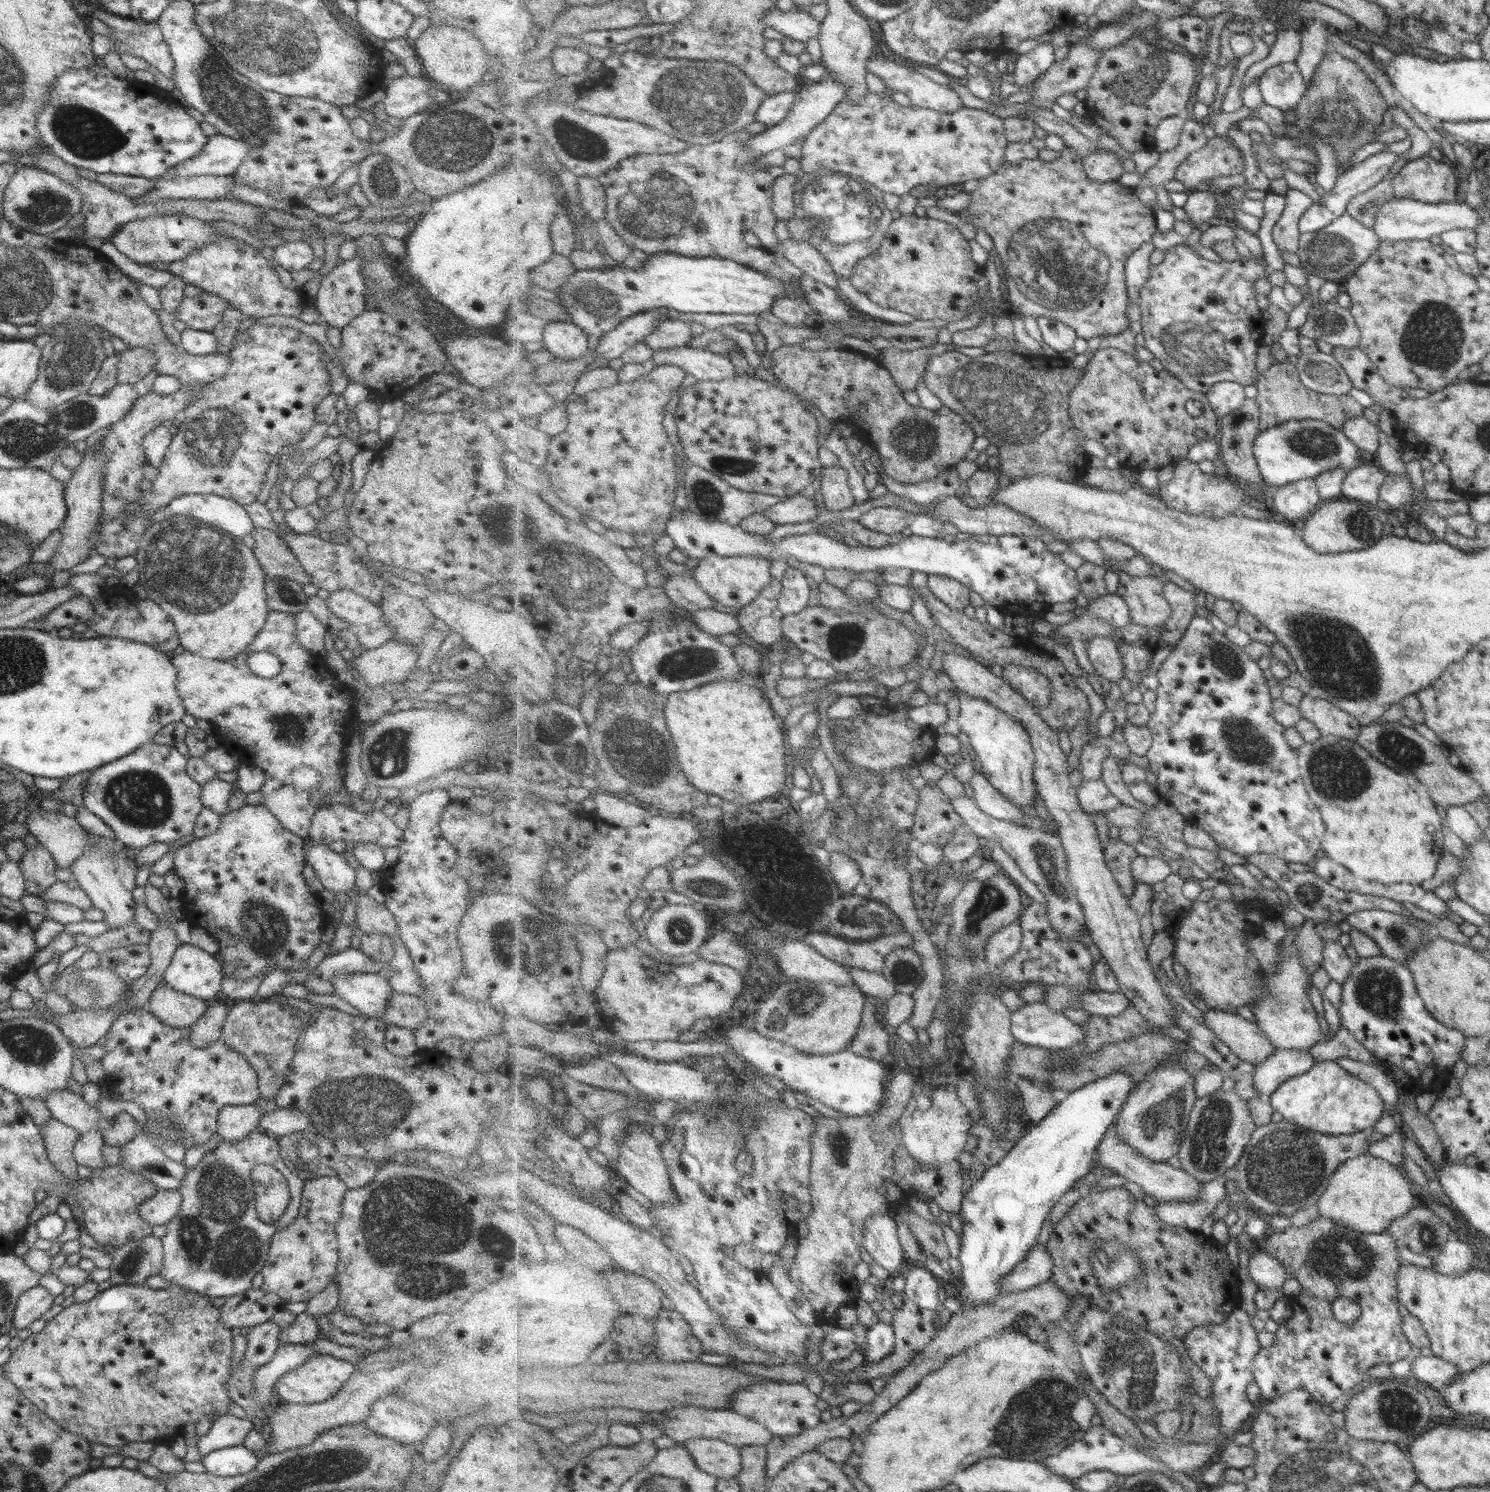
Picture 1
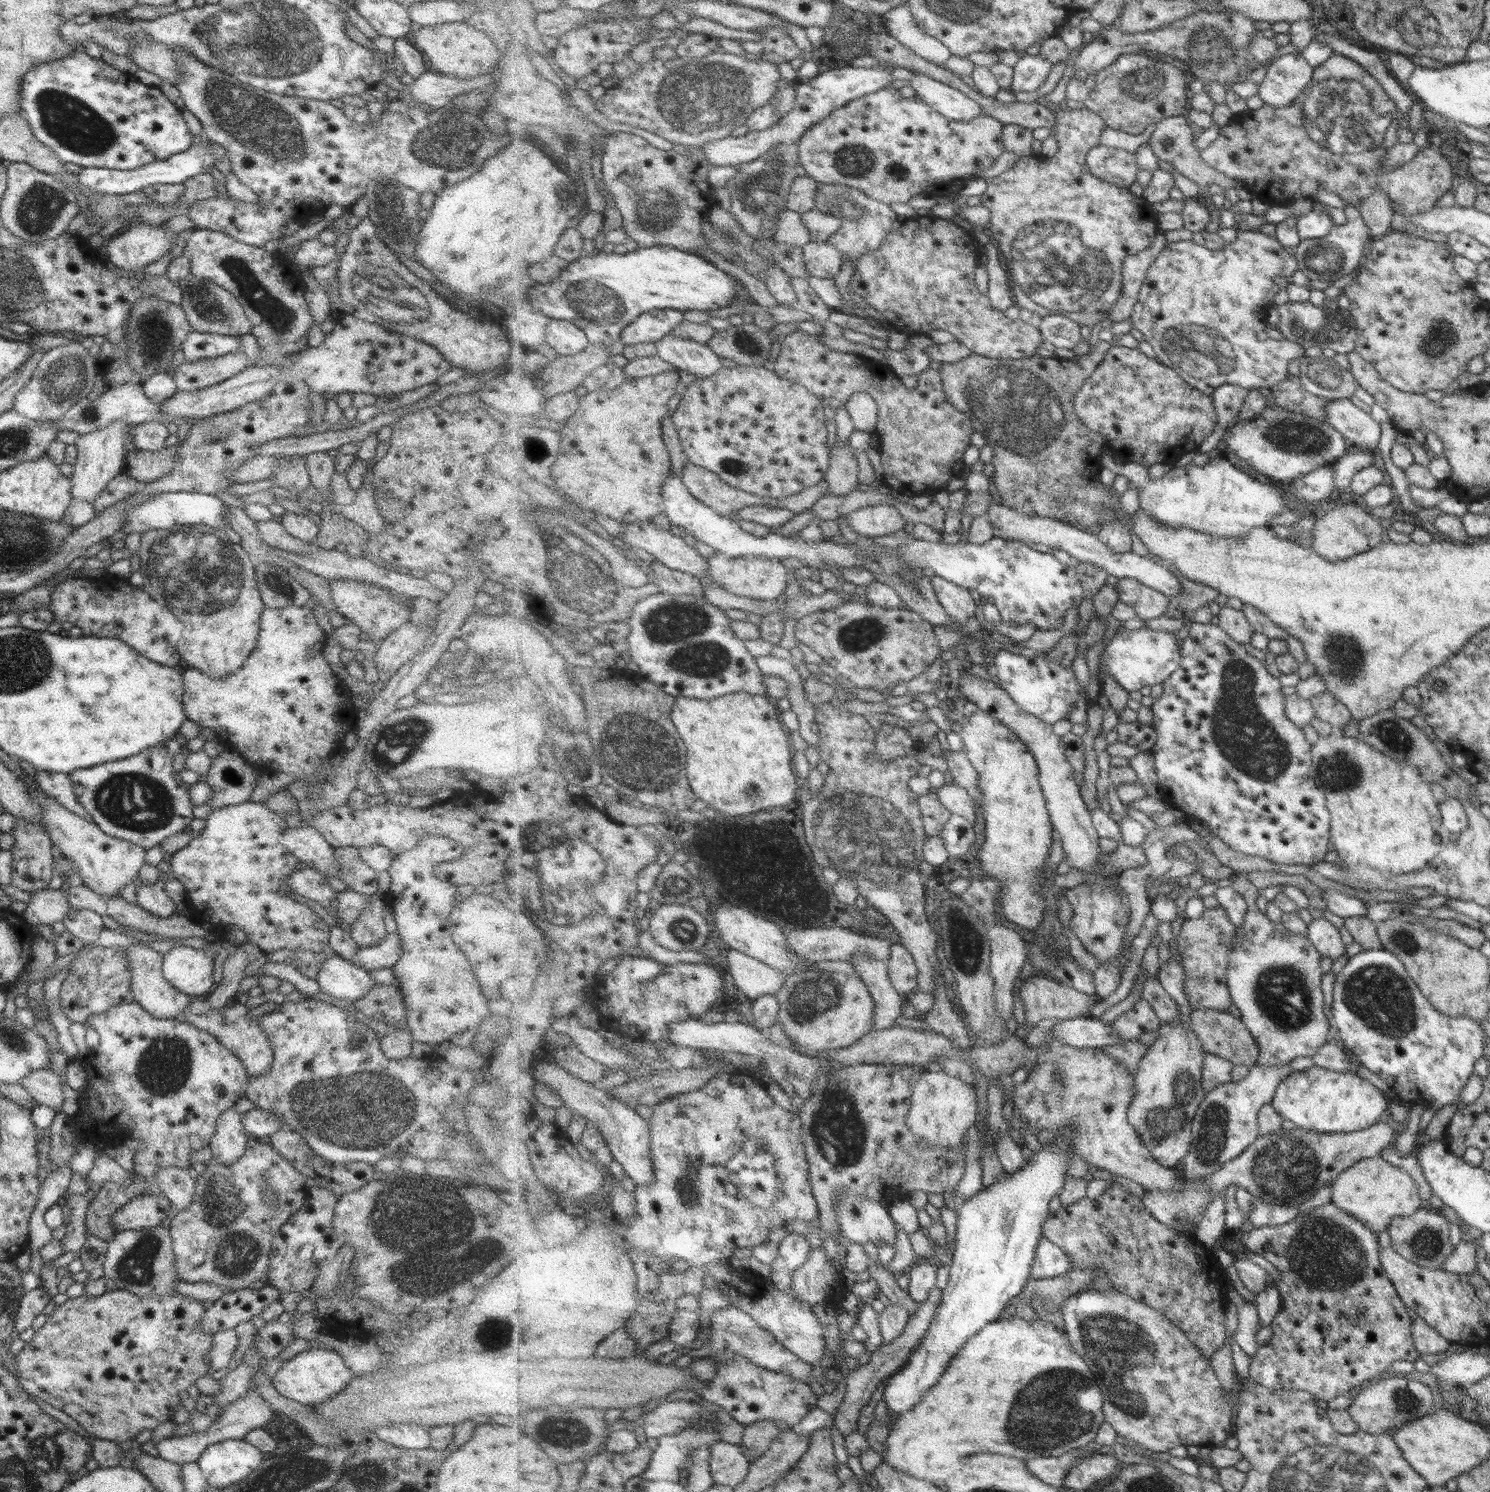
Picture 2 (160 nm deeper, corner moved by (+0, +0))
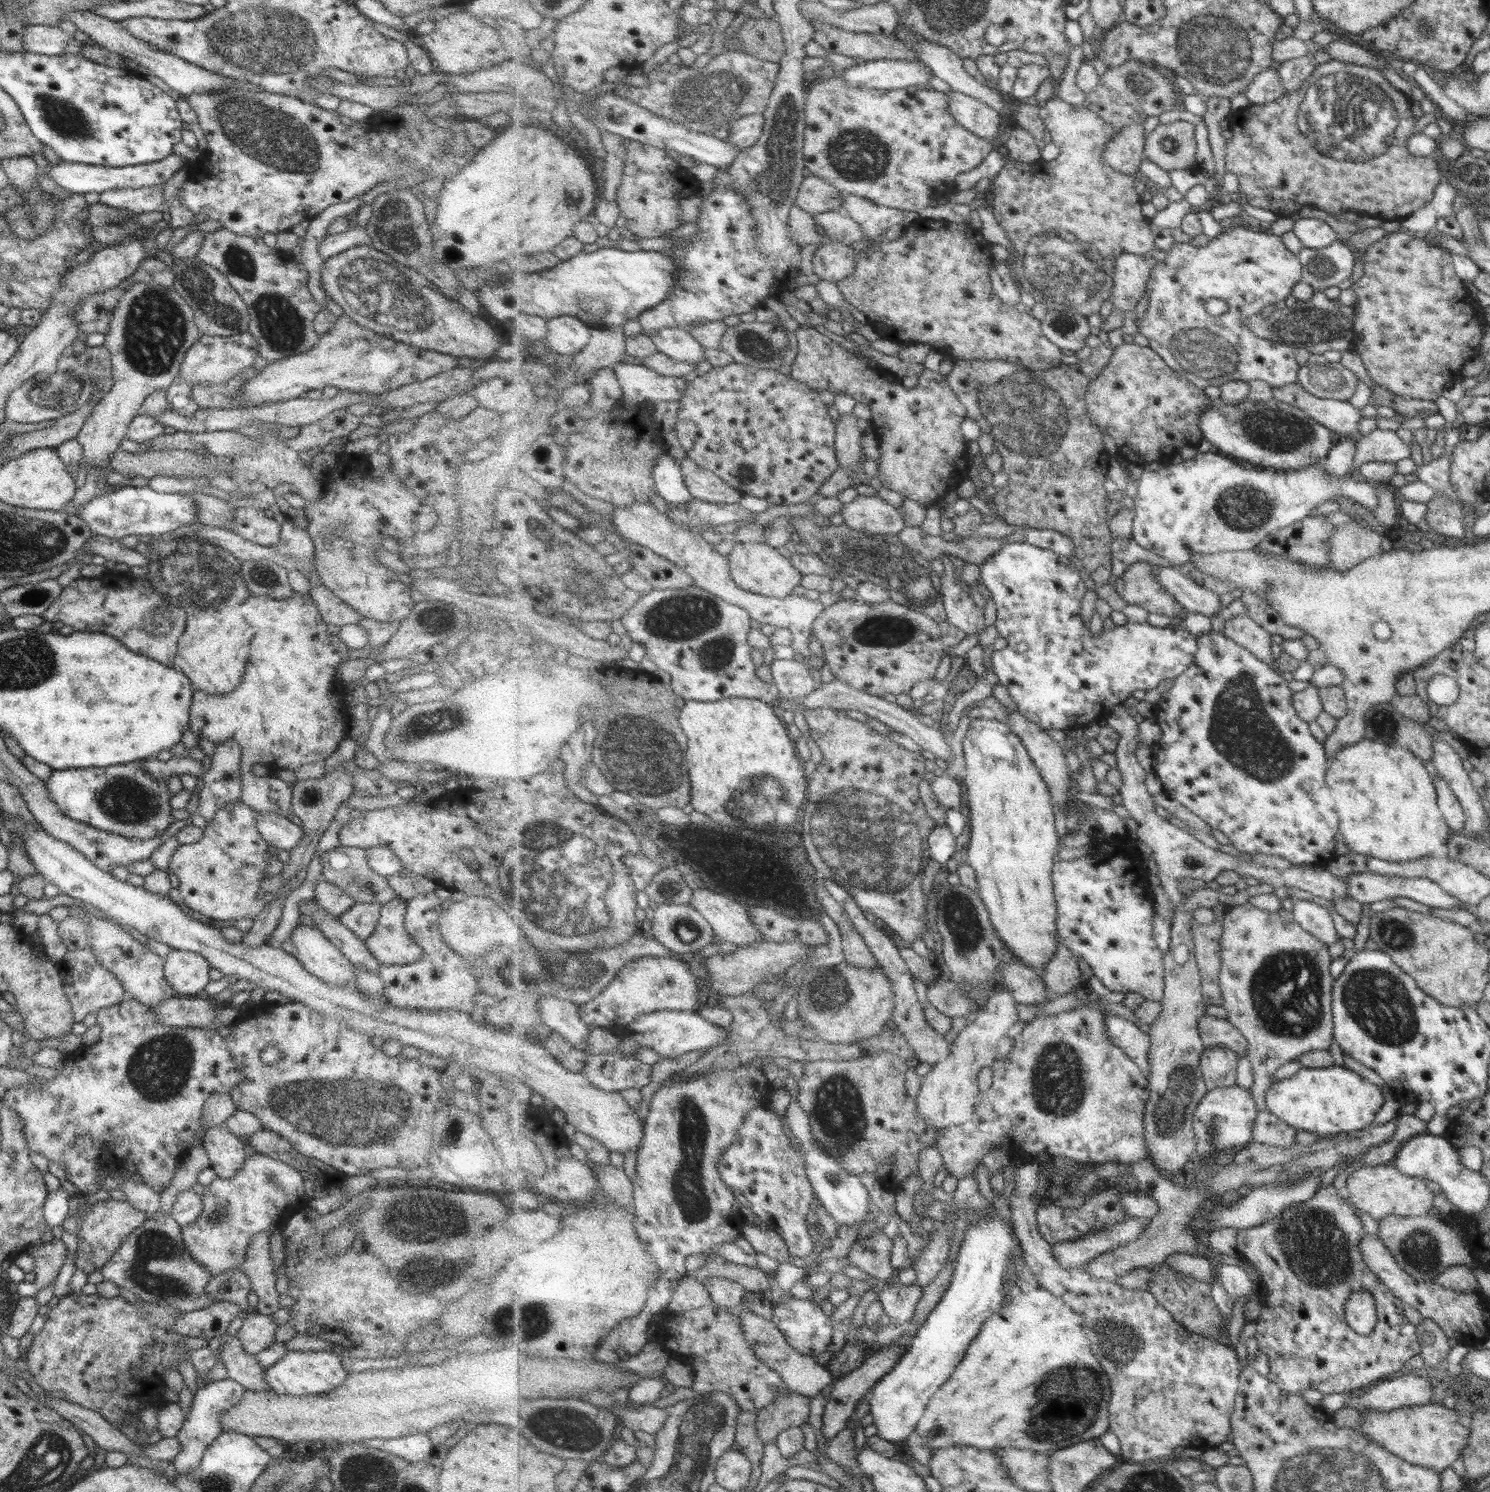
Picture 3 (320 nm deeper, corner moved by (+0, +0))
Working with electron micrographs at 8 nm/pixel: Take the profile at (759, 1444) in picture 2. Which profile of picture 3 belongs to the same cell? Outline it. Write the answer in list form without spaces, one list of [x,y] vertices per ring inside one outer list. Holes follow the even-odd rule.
[[[788,1393],[758,1411],[758,1434],[764,1445],[776,1442],[779,1434],[792,1427],[804,1426],[812,1412],[812,1397]]]

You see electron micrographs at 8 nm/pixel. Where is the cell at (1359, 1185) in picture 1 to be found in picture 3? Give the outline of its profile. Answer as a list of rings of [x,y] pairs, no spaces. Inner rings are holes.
[[[1390,1163],[1375,1166],[1364,1165],[1348,1176],[1342,1193],[1348,1203],[1380,1222],[1388,1215],[1415,1217],[1433,1213],[1434,1195],[1427,1185],[1421,1178],[1402,1174]]]

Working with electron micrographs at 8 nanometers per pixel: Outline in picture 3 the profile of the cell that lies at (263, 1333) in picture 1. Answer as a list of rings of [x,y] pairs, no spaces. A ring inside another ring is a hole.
[[[229,1378],[207,1382],[204,1387],[198,1387],[193,1395],[192,1406],[186,1413],[186,1420],[183,1422],[177,1441],[180,1443],[180,1452],[173,1458],[176,1476],[180,1474],[192,1474],[192,1470],[198,1467],[200,1459],[204,1456],[205,1450],[216,1440],[217,1436],[223,1432],[220,1422],[220,1414],[228,1410],[234,1403],[240,1400],[245,1388],[239,1383]]]

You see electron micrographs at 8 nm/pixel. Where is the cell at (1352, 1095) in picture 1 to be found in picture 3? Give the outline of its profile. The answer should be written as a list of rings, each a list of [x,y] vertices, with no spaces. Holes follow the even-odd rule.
[[[1302,1067],[1293,1077],[1273,1084],[1267,1094],[1267,1105],[1291,1126],[1328,1137],[1373,1126],[1376,1112],[1384,1104],[1382,1096],[1380,1087],[1346,1067]]]

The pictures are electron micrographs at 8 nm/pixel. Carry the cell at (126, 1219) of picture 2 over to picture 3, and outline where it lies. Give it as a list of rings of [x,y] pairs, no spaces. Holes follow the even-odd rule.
[[[108,1198],[105,1201],[95,1203],[86,1212],[84,1218],[78,1219],[78,1233],[76,1234],[77,1250],[75,1253],[74,1267],[81,1271],[102,1271],[102,1267],[106,1265],[114,1252],[128,1238],[128,1235],[138,1228],[146,1219],[150,1218],[150,1214],[140,1212],[126,1201],[119,1201]]]

